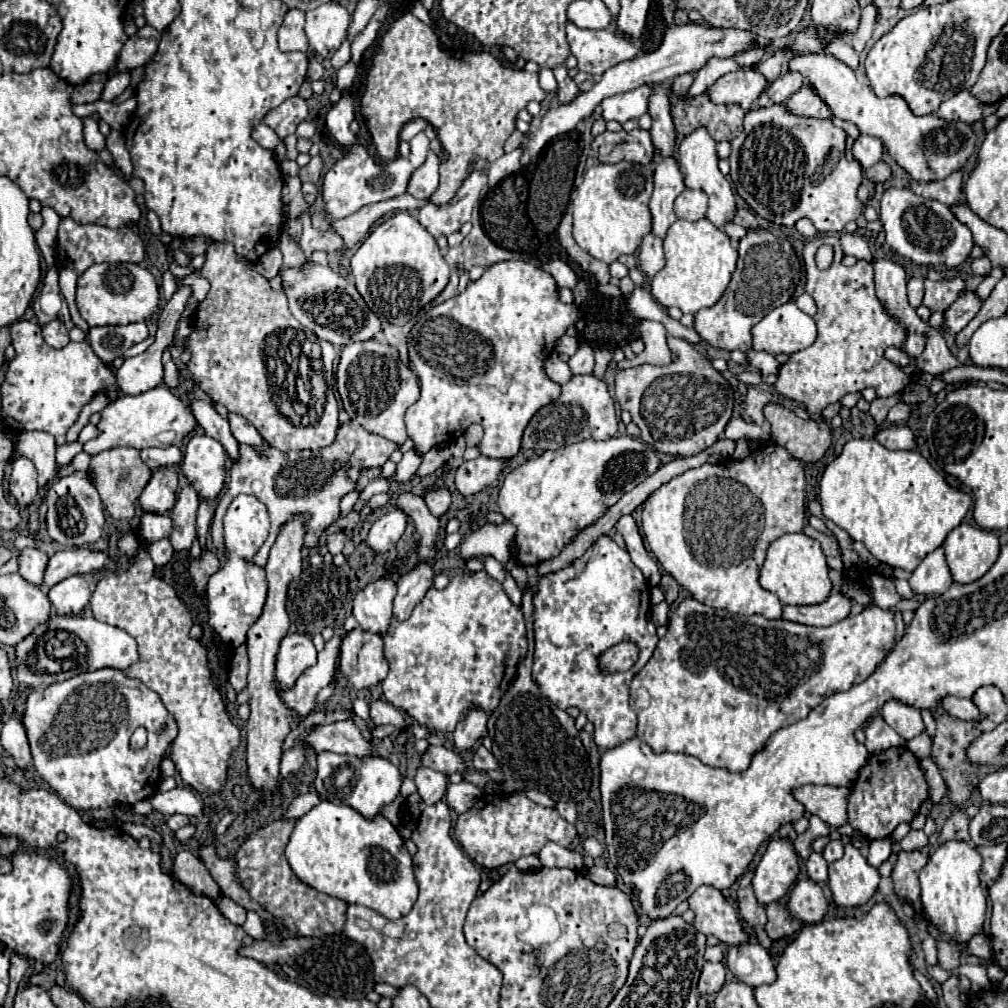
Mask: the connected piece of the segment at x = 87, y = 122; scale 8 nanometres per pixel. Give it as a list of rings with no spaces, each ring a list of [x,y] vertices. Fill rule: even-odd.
[[[84,118],[84,142],[90,150],[94,152],[100,152],[104,146],[106,146],[106,140],[100,136],[100,130],[98,130],[98,122],[94,118]]]

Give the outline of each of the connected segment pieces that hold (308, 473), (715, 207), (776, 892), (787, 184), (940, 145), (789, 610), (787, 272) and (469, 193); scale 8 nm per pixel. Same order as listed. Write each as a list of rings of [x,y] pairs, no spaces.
[[[358,422],[342,424],[338,430],[338,436],[336,436],[336,442],[330,448],[322,448],[322,450],[282,452],[278,448],[266,446],[266,456],[258,456],[258,452],[254,452],[254,448],[240,446],[240,460],[230,470],[226,490],[220,496],[220,502],[218,502],[218,508],[216,508],[212,526],[210,526],[214,546],[218,550],[226,552],[224,534],[222,534],[222,518],[224,518],[226,508],[238,494],[252,494],[268,508],[270,534],[252,558],[252,562],[256,566],[266,564],[268,550],[274,544],[274,538],[276,538],[280,526],[290,518],[290,512],[310,512],[310,524],[306,524],[306,546],[316,546],[318,536],[334,520],[340,518],[340,510],[338,510],[340,498],[354,490],[360,472],[366,468],[382,466],[396,448],[398,446],[394,442],[390,442],[378,434],[366,432]]]
[[[700,126],[700,128],[696,128],[694,132],[690,132],[688,136],[682,138],[682,142],[678,144],[678,154],[676,156],[678,156],[680,164],[682,164],[686,186],[692,188],[692,190],[702,190],[710,198],[710,208],[708,208],[706,218],[714,226],[722,228],[726,222],[732,220],[732,214],[736,212],[736,202],[734,202],[734,194],[732,194],[732,188],[730,188],[728,178],[718,168],[716,140],[710,136],[710,132],[704,126]]]
[[[772,838],[752,878],[752,888],[758,904],[766,906],[786,896],[798,876],[798,866],[800,862],[792,842],[784,838]]]
[[[772,104],[768,108],[752,108],[744,116],[744,130],[740,132],[740,136],[736,136],[732,140],[732,154],[730,154],[728,160],[730,160],[730,176],[732,176],[732,182],[736,186],[736,192],[750,204],[750,208],[758,216],[766,218],[768,222],[784,224],[784,226],[794,226],[796,220],[808,218],[808,220],[812,220],[812,224],[816,226],[816,230],[820,234],[838,234],[838,232],[844,230],[846,222],[856,220],[860,216],[860,212],[862,212],[862,202],[856,198],[856,190],[858,190],[858,186],[862,182],[862,168],[860,168],[860,164],[850,164],[846,160],[846,132],[842,128],[834,126],[830,118],[820,120],[820,118],[810,118],[810,116],[798,116],[798,114],[792,114],[786,108],[786,104]]]
[[[830,54],[822,56],[792,56],[788,68],[802,72],[806,82],[830,104],[836,118],[848,120],[860,128],[862,134],[876,136],[884,142],[888,154],[918,182],[934,182],[964,168],[974,154],[978,136],[972,124],[948,122],[934,114],[914,116],[902,96],[878,98],[874,90],[858,80],[854,70]]]
[[[832,592],[826,602],[814,606],[784,606],[782,618],[806,626],[830,626],[850,614],[852,600],[842,592]]]
[[[762,226],[746,230],[738,252],[738,266],[726,292],[714,306],[704,308],[694,316],[694,328],[714,348],[746,352],[752,348],[750,328],[770,312],[770,306],[776,308],[786,304],[794,296],[800,282],[800,262],[786,238],[772,234]]]
[[[474,170],[466,178],[462,188],[458,190],[454,200],[450,200],[450,204],[442,204],[442,206],[426,204],[424,208],[420,208],[418,210],[418,222],[434,238],[448,236],[448,234],[460,230],[460,226],[470,220],[474,200],[478,200],[478,192],[486,186],[486,182],[488,182],[488,174]]]

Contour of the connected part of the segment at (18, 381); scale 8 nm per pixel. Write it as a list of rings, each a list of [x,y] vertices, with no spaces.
[[[18,320],[10,326],[12,346],[16,350],[14,360],[8,366],[2,384],[2,416],[4,424],[16,432],[44,430],[56,438],[56,446],[68,444],[66,432],[78,420],[80,410],[98,394],[122,394],[110,366],[94,356],[90,344],[68,342],[56,350],[48,346],[40,334],[36,322]]]

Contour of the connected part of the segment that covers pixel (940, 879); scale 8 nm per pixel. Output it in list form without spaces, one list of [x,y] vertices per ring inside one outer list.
[[[948,840],[930,854],[928,864],[920,870],[924,910],[940,932],[950,934],[954,940],[960,942],[960,950],[964,950],[964,942],[978,934],[978,930],[984,924],[986,896],[978,878],[980,868],[982,856],[974,846],[970,846],[964,840]]]

